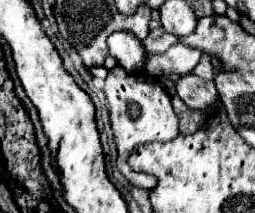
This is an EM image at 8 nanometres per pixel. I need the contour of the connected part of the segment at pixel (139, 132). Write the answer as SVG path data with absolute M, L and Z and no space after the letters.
M116 65L108 73L104 93L110 103L112 131L114 131L114 141L118 147L118 169L134 187L150 191L156 185L156 177L130 169L128 157L136 145L144 145L144 143L152 143L152 141L170 141L178 135L178 117L172 109L170 95L160 85L158 79L154 79L146 73L126 73L126 69L122 69L120 65Z

